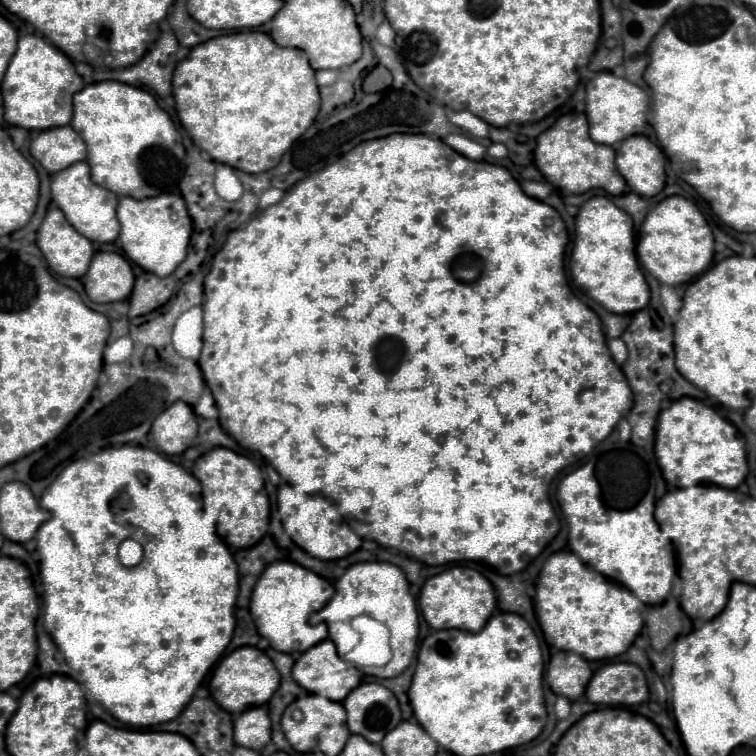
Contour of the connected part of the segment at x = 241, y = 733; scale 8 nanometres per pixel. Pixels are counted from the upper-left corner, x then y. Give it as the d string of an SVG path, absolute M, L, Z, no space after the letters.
M252 707L234 721L236 745L260 751L270 741L270 717L264 707Z

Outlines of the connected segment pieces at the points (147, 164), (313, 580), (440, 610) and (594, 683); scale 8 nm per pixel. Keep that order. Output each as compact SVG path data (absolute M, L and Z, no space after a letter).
M100 81L86 85L74 97L74 117L70 121L86 145L92 181L116 193L146 199L160 193L178 193L184 167L176 153L180 133L170 115L158 107L156 99L140 89L118 81Z
M274 561L262 571L252 591L250 615L258 633L268 639L272 649L282 653L304 653L306 649L328 637L326 625L310 625L308 619L330 601L332 593L334 587L314 571L294 561Z
M456 565L434 577L430 577L420 591L420 609L426 623L432 629L464 629L464 631L480 631L488 617L496 609L496 593L492 583L472 567Z
M608 663L594 673L586 699L596 705L638 705L648 699L644 671L634 663Z

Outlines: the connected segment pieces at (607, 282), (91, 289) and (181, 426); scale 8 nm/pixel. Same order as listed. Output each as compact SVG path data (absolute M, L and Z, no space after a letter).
M608 197L588 199L576 215L576 241L570 257L570 275L574 285L610 313L634 313L648 305L650 289L636 261L632 217L618 209Z
M100 251L94 255L82 283L90 301L114 303L124 301L130 295L134 273L130 263L122 255Z
M176 401L164 413L160 413L160 417L156 417L151 433L163 454L172 456L184 453L198 433L192 407L184 401Z

